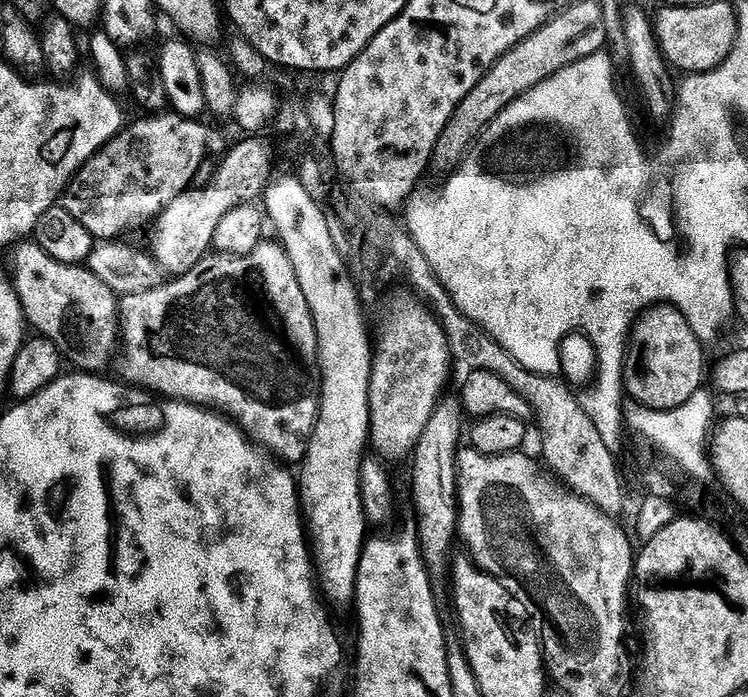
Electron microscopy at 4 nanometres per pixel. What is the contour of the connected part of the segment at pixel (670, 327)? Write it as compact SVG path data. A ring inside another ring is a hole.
M671 306L649 308L636 321L624 358L626 392L640 404L658 411L680 407L704 381L705 345L694 334L690 322Z

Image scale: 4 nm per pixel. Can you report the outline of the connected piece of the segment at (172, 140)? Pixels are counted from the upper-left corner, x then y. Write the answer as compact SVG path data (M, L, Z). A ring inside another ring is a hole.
M152 114L148 120L140 120L136 125L125 129L122 138L111 140L105 148L100 149L96 156L80 168L80 173L68 183L68 189L62 197L62 207L97 241L112 242L123 234L127 228L132 228L140 219L155 221L164 208L183 192L193 187L193 180L198 168L204 160L209 159L208 143L212 140L212 132L199 119L178 116L175 114Z

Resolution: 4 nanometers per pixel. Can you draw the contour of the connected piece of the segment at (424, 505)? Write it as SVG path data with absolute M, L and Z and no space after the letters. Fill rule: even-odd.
M445 395L436 405L430 422L426 422L426 430L416 443L416 451L411 457L412 468L412 500L416 503L416 516L420 519L418 539L420 551L424 554L424 563L433 573L449 567L453 555L452 543L457 543L457 520L460 510L457 496L458 473L457 456L461 452L460 435L465 435L466 413L459 395Z

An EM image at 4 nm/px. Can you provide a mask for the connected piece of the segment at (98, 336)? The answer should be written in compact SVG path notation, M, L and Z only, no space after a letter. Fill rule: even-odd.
M35 242L21 243L15 252L16 272L11 273L11 278L24 307L27 323L37 324L39 335L55 340L64 354L72 348L72 324L76 324L80 345L76 348L75 367L80 370L104 370L100 368L107 366L112 351L118 348L117 293L95 276L89 267L58 262L47 256Z

